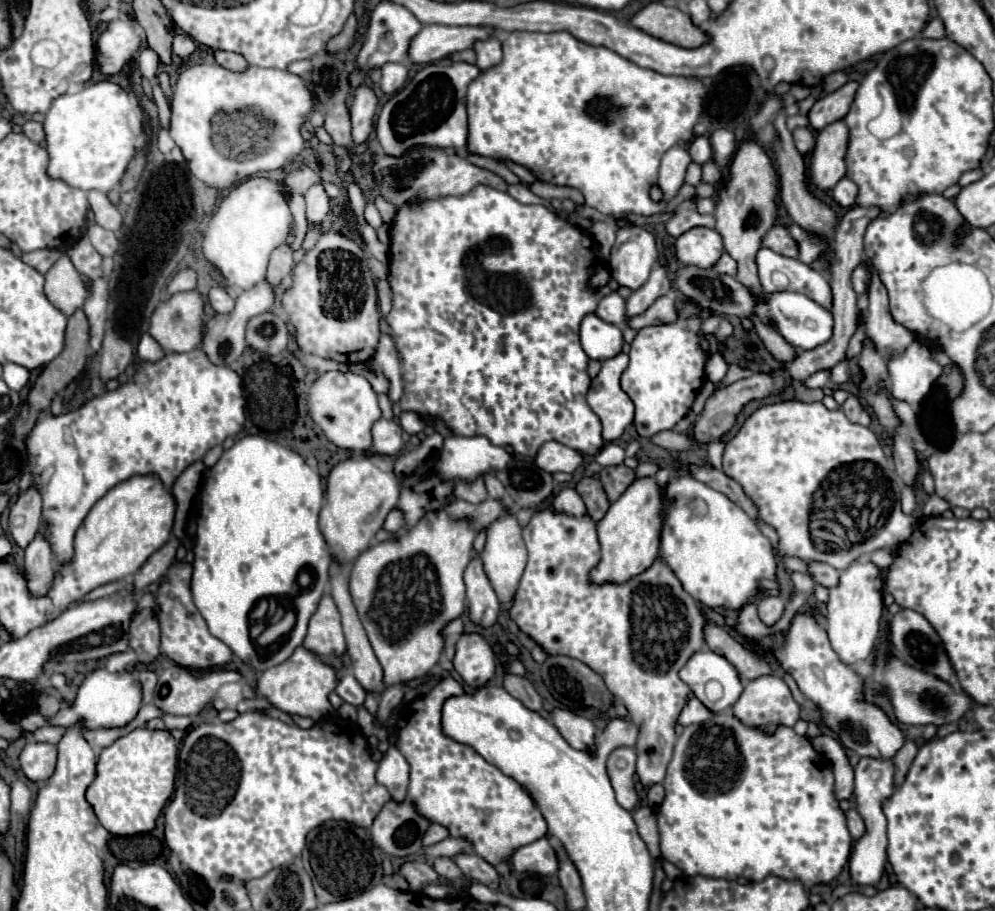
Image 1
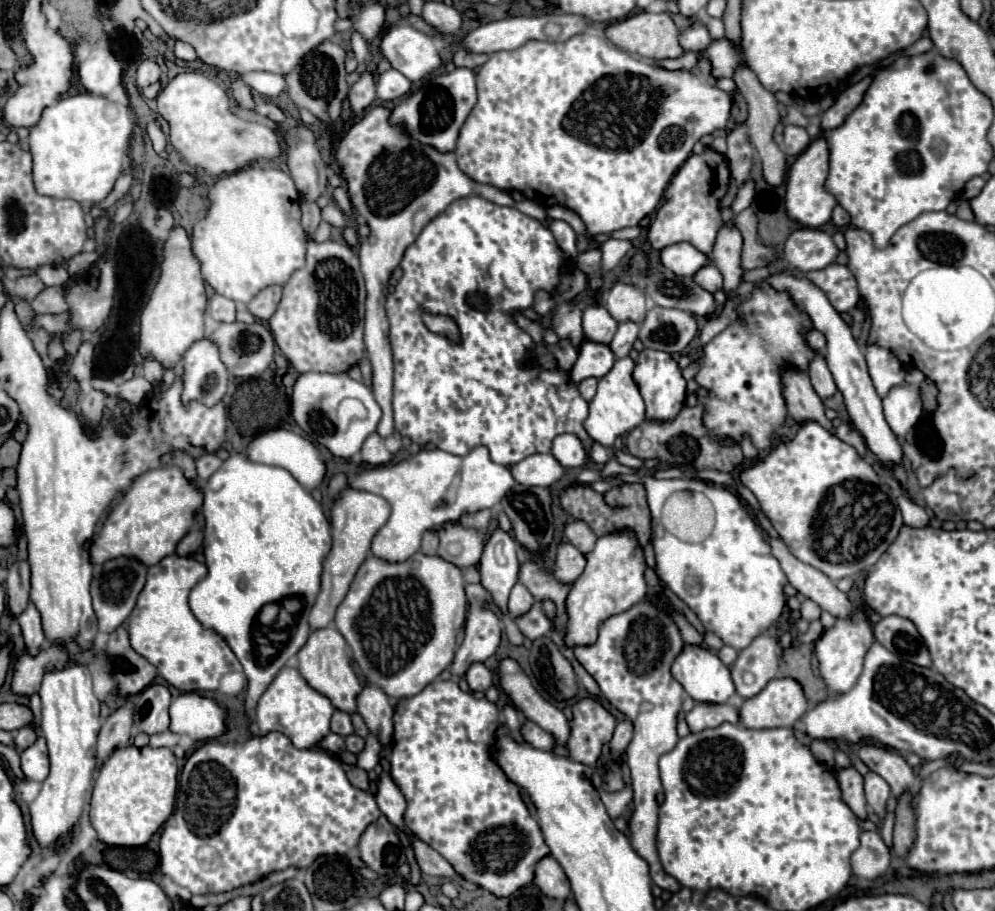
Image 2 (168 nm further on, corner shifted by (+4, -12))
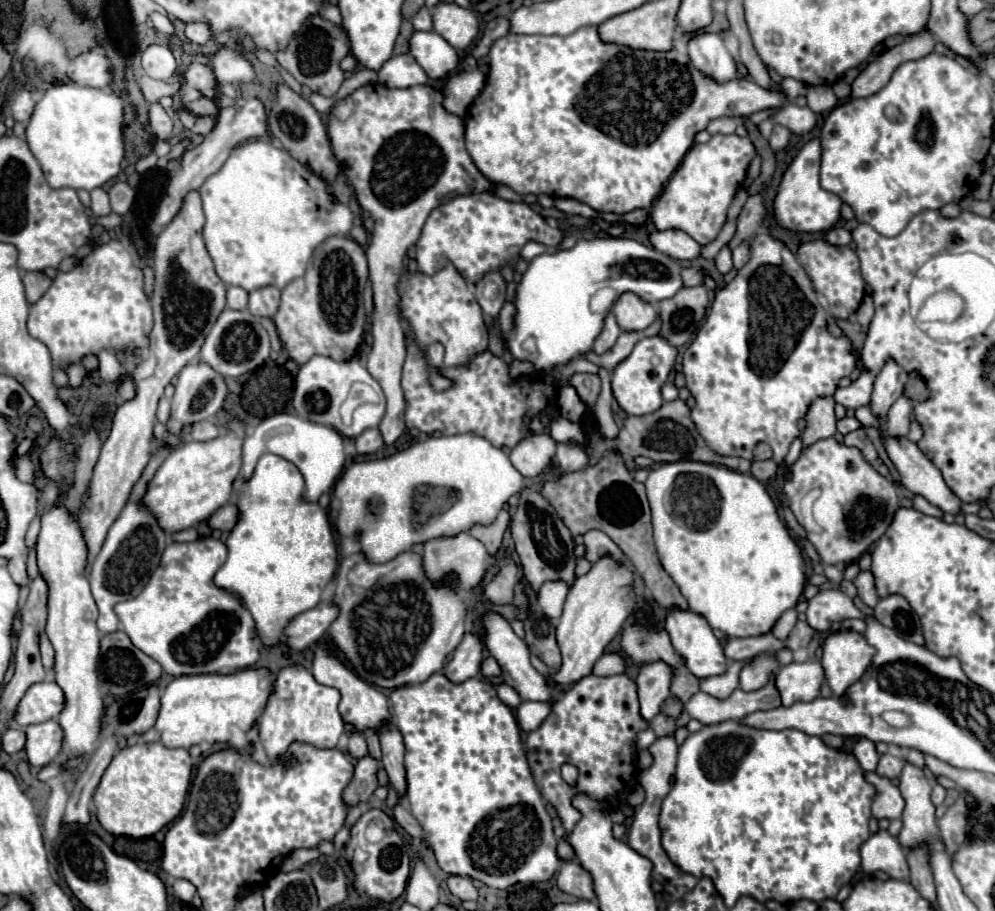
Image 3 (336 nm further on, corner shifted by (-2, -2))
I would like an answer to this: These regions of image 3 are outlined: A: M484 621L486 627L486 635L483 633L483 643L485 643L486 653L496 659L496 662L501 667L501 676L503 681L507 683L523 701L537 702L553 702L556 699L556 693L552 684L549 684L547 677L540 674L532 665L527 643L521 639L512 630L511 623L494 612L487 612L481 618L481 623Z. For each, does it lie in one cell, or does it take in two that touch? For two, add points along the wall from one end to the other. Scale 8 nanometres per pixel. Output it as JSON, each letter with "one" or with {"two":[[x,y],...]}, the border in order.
{"A":"one"}

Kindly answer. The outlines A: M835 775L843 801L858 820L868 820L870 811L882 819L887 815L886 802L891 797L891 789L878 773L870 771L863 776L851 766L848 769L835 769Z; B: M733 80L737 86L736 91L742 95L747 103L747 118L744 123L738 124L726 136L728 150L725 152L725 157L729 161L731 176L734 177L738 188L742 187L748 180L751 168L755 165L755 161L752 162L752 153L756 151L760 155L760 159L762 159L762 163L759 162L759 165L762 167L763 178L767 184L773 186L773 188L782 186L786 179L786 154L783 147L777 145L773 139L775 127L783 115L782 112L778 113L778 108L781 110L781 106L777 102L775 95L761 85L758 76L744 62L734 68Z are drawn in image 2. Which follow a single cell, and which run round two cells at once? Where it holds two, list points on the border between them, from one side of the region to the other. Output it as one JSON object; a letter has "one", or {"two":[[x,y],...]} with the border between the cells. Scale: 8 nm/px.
{"A":{"two":[[864,776],[862,779],[862,789],[866,806],[870,810]]},"B":"one"}

